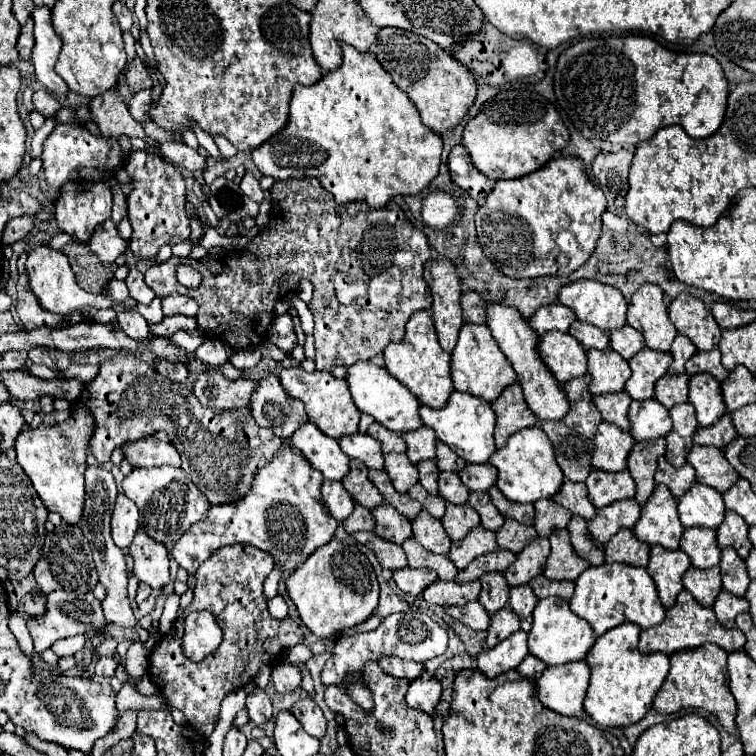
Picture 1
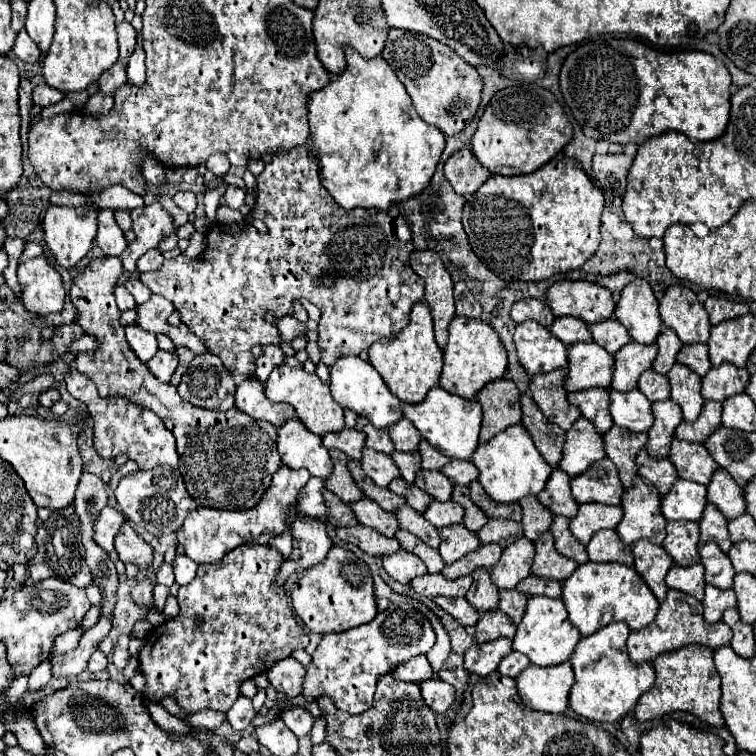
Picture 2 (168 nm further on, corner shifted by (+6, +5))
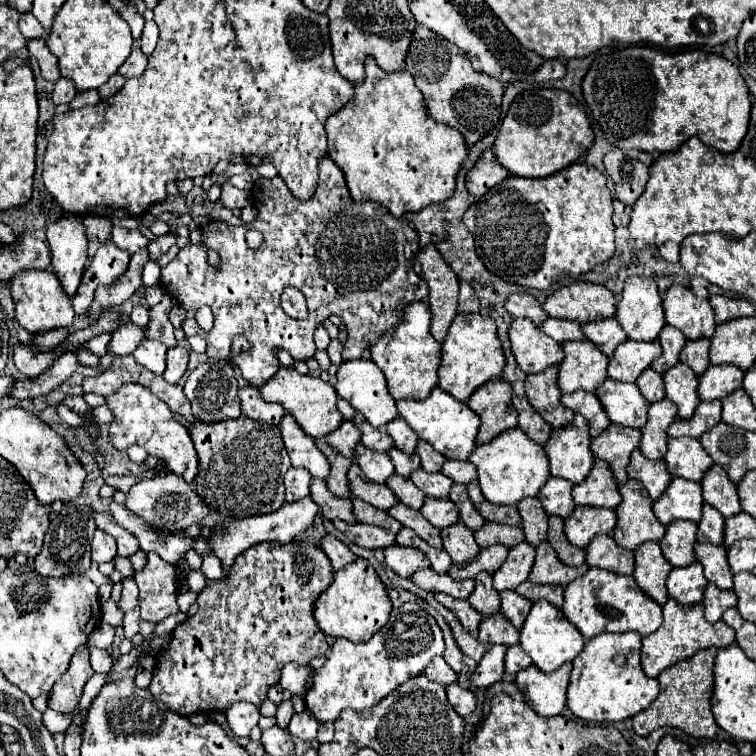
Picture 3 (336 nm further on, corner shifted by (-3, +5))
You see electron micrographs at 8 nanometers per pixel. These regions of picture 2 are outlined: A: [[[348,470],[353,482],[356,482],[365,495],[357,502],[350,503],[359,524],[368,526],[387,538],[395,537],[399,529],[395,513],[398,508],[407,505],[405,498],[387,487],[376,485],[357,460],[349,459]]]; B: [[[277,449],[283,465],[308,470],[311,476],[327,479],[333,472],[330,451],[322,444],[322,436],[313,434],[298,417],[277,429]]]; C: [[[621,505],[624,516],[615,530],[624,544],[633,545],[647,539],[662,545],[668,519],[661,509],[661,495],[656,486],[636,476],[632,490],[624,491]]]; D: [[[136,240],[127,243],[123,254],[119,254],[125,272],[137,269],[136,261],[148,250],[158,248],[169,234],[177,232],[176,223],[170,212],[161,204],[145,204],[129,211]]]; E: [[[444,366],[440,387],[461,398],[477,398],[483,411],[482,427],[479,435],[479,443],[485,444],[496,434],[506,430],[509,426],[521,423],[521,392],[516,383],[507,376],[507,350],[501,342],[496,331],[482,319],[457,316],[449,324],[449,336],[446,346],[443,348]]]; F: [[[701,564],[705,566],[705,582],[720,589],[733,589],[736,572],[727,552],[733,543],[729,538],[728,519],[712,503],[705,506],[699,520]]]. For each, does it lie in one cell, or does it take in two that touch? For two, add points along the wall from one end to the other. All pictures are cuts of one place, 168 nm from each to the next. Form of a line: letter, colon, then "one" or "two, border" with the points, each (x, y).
A: two, border (365, 497), (370, 497), (384, 509), (394, 513)
B: one
C: one
D: one
E: two, border (506, 376), (490, 381), (476, 397)
F: two, border (701, 544), (713, 541), (726, 553)

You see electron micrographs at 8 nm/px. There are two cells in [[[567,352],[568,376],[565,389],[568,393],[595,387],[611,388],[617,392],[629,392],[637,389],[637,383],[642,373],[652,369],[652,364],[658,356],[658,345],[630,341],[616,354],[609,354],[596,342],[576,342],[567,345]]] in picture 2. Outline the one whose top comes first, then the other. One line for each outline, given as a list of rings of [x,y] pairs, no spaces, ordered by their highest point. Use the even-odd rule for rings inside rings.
[[[576,342],[567,345],[568,393],[588,388],[610,388],[615,369],[614,356],[596,342]]]
[[[630,341],[613,356],[615,369],[610,388],[617,392],[629,392],[637,389],[642,373],[652,369],[658,356],[658,345]]]

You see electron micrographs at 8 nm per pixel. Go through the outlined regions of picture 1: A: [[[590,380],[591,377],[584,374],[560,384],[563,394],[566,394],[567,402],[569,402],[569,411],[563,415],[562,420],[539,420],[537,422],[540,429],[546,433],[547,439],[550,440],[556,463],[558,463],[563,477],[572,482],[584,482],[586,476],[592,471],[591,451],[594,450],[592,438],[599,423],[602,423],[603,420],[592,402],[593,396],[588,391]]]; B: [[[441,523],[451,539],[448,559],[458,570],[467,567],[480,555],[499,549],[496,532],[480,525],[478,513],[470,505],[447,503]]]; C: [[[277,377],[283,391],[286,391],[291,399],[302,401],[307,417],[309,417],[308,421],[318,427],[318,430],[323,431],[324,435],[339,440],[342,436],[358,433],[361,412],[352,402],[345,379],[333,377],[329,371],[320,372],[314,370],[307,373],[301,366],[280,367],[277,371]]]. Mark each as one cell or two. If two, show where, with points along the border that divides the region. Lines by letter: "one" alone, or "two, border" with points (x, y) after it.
A: two, border (561, 421), (571, 429), (591, 438)
B: two, border (479, 525), (474, 526), (462, 538), (451, 541)
C: one

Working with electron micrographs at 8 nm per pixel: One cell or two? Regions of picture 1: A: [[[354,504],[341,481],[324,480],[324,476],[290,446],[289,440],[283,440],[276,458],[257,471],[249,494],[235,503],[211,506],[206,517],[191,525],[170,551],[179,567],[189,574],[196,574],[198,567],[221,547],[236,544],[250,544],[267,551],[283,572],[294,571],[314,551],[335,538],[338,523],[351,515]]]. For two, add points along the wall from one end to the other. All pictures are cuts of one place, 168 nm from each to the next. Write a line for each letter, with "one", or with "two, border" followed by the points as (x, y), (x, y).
A: two, border (323, 479), (319, 488), (320, 500), (333, 518), (339, 521)

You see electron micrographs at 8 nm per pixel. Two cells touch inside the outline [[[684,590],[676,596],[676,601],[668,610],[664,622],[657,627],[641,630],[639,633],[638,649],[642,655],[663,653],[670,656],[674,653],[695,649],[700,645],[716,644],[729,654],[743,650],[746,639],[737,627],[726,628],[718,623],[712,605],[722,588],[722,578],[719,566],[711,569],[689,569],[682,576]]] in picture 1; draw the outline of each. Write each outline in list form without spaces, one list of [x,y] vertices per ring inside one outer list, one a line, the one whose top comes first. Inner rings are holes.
[[[719,566],[711,569],[689,569],[682,576],[684,590],[691,593],[702,607],[711,608],[722,588]]]
[[[683,590],[676,596],[675,603],[666,610],[664,622],[661,625],[641,630],[638,649],[642,655],[663,653],[670,656],[686,649],[698,648],[700,645],[716,644],[730,654],[733,651],[743,650],[745,642],[742,631],[737,627],[726,628],[720,625],[712,608],[702,607],[694,600],[690,592]]]

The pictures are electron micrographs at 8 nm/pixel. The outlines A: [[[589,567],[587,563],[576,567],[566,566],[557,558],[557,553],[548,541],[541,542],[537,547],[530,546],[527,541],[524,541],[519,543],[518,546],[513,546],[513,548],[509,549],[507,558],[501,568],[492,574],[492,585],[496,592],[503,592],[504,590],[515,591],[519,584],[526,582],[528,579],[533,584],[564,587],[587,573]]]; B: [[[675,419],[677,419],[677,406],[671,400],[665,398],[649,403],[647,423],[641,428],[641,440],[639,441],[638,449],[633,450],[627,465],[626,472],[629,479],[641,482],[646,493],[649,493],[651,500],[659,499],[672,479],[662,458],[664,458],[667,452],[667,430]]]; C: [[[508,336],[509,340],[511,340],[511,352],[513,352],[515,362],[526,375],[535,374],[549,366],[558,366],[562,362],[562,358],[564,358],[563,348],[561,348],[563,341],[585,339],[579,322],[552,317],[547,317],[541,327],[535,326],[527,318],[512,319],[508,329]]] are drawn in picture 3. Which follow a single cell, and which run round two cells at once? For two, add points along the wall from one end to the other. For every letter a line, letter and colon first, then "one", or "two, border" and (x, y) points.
A: two, border (535, 547), (534, 560), (530, 567), (528, 578)
B: two, border (638, 448), (649, 459), (662, 459)
C: two, border (539, 328), (550, 336), (560, 344)

